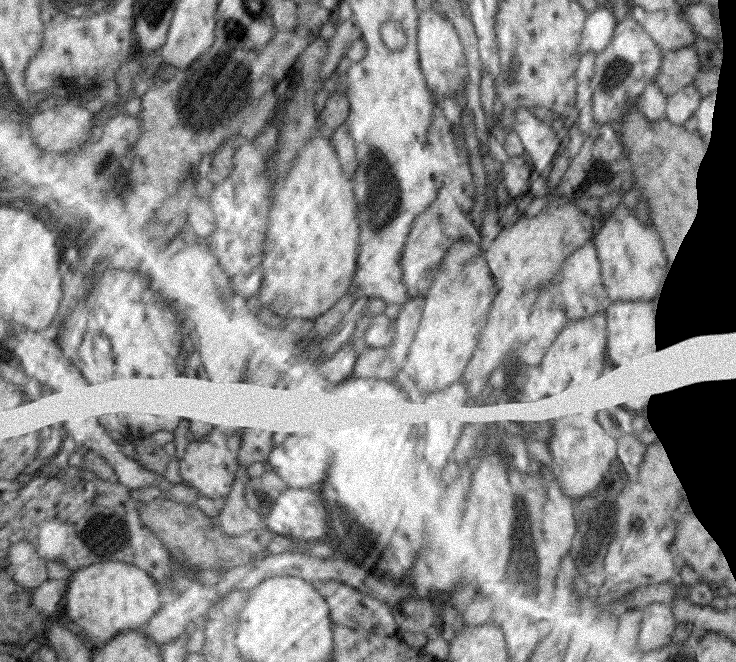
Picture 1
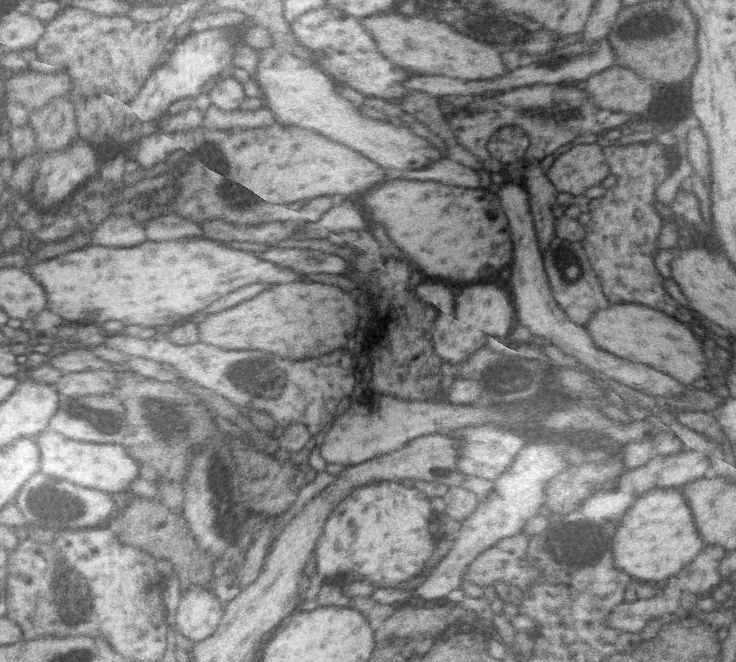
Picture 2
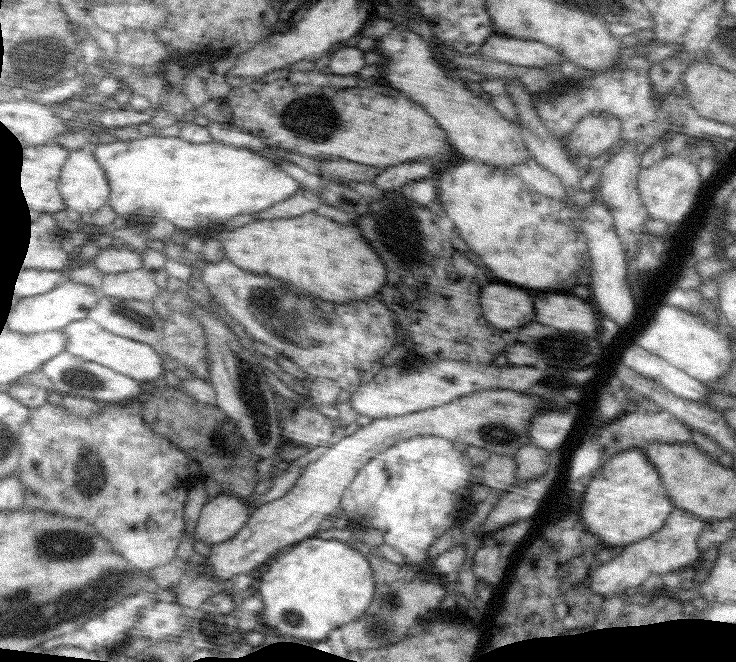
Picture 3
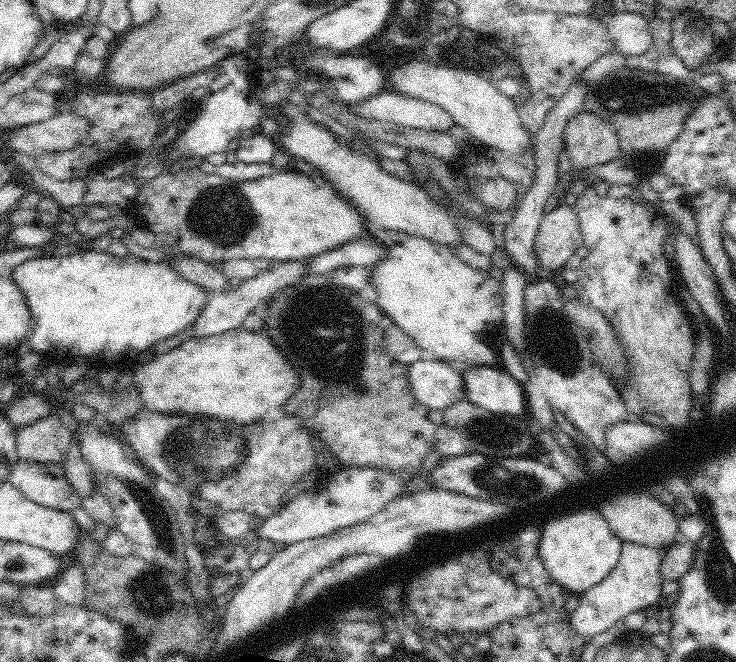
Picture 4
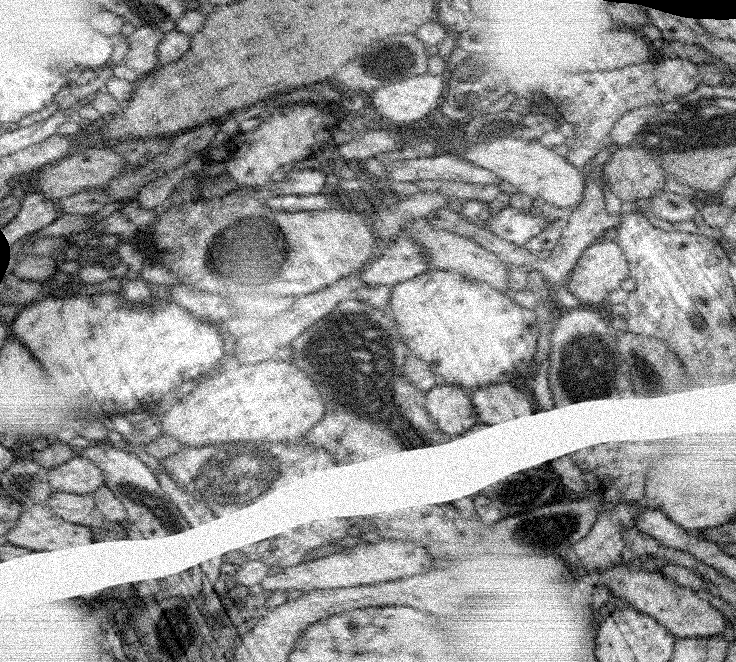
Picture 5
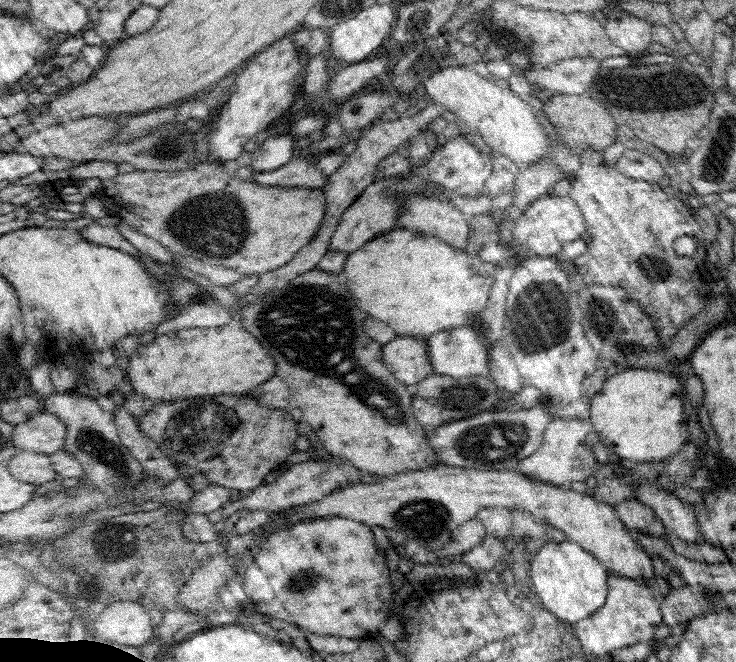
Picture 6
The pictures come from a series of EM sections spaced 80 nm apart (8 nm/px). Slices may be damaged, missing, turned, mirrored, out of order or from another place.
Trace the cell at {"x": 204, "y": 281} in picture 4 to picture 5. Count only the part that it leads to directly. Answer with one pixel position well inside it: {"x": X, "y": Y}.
{"x": 204, "y": 306}

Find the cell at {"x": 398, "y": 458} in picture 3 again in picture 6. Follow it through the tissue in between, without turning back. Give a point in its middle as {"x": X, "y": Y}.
{"x": 323, "y": 575}

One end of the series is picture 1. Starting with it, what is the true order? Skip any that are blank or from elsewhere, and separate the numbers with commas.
1, 2, 3, 4, 5, 6

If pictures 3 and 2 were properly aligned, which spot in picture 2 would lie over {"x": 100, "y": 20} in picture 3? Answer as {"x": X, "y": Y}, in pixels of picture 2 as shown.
{"x": 24, "y": 100}

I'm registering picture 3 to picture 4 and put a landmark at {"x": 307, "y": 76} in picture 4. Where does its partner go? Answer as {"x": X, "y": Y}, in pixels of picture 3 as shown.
{"x": 424, "y": 13}

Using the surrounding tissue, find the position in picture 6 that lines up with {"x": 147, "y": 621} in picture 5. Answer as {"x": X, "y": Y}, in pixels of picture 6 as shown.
{"x": 80, "y": 532}

